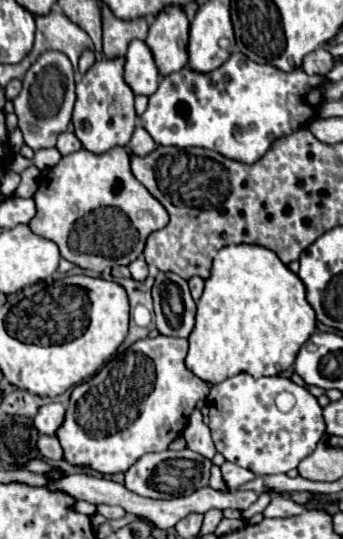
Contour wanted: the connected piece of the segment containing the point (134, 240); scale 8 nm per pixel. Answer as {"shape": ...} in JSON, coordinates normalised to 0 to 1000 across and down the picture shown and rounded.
{"shape":[[[353,271],[306,286],[230,278],[195,286],[125,323],[102,356],[108,397],[85,423],[137,445],[155,445],[178,475],[230,497],[294,501],[294,479],[370,494],[417,471],[423,445],[440,430],[469,427],[493,412],[493,397],[382,323],[376,282]]]}

